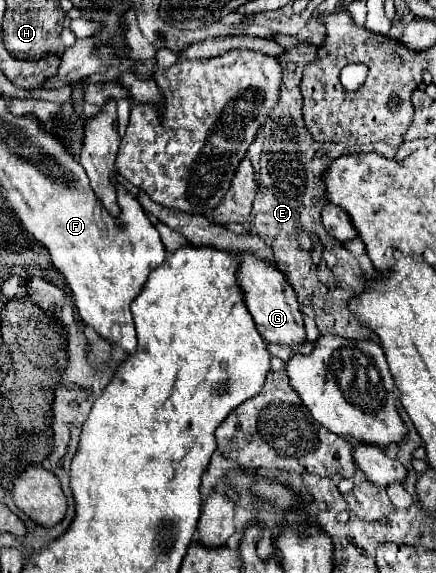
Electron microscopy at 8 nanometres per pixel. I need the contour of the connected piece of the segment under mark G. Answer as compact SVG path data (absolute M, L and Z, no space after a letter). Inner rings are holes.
M237 253L239 257L239 269L237 269L237 285L243 291L245 305L257 325L259 335L269 343L279 345L299 345L305 341L305 329L303 329L303 315L297 305L297 295L293 287L289 285L287 277L269 261L259 259L253 253Z

